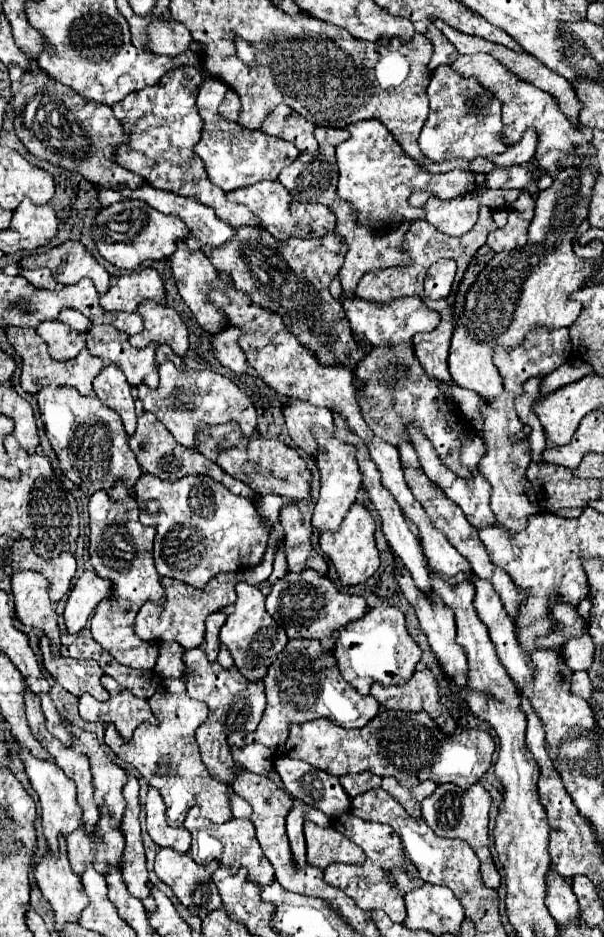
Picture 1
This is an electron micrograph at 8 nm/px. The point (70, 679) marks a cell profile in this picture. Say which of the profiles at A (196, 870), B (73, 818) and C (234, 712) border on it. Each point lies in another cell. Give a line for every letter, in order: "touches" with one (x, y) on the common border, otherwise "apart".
A: apart
B: apart
C: apart

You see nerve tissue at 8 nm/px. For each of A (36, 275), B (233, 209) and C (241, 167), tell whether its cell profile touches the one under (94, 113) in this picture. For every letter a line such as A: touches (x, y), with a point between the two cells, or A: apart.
A: apart
B: touches (123, 144)
C: apart

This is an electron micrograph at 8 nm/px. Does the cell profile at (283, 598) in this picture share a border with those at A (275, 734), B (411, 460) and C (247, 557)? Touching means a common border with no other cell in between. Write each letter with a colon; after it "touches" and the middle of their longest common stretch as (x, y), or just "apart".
A: touches (313, 639)
B: apart
C: apart

